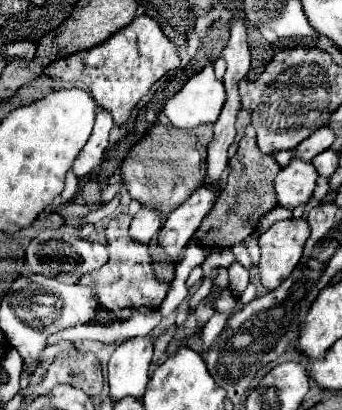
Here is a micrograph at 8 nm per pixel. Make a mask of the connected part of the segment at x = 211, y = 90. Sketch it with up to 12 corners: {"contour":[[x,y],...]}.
{"contour":[[206,66],[166,102],[176,128],[216,122],[224,84]]}

